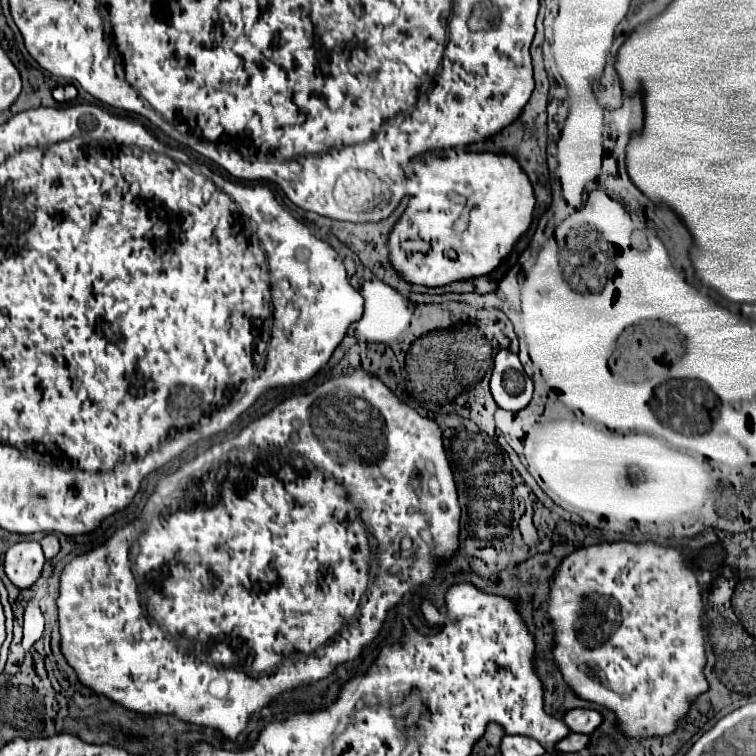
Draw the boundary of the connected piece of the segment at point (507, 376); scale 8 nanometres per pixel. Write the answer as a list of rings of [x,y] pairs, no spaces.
[[[501,348],[495,356],[491,374],[491,394],[497,406],[517,412],[531,402],[533,382],[525,374],[519,356],[509,348]]]

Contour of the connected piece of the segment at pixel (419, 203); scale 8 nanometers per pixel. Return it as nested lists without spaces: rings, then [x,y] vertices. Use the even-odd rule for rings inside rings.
[[[465,146],[433,153],[443,153],[443,158],[422,154],[408,162],[407,174],[418,181],[419,192],[389,236],[393,268],[407,282],[431,288],[495,270],[529,228],[535,206],[531,182],[515,158],[473,154]]]

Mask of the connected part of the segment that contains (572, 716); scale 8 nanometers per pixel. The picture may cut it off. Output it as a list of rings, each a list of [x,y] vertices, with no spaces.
[[[573,708],[565,712],[563,722],[569,726],[571,732],[579,734],[591,734],[601,724],[601,714],[597,710],[585,710],[585,708]]]

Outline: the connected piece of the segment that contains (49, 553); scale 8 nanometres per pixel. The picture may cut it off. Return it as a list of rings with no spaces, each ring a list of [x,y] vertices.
[[[47,534],[47,536],[41,540],[41,546],[43,546],[43,552],[45,552],[47,560],[51,560],[51,558],[59,552],[59,540],[57,540],[53,534]]]

